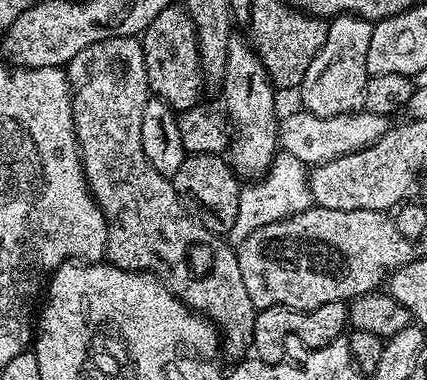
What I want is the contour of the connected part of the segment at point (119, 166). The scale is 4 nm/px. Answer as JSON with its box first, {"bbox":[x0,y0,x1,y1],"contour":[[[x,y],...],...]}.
{"bbox":[66,36,258,362],"contour":[[[130,36],[110,37],[88,45],[66,65],[66,75],[72,88],[74,130],[80,147],[84,180],[108,223],[108,241],[104,247],[107,263],[131,272],[151,272],[156,279],[163,280],[187,308],[215,324],[220,333],[223,355],[227,359],[229,356],[232,362],[239,361],[252,343],[258,309],[254,302],[250,302],[250,293],[242,282],[237,249],[225,237],[206,230],[185,210],[171,179],[158,174],[142,150],[142,110],[150,99],[143,43]]]}

